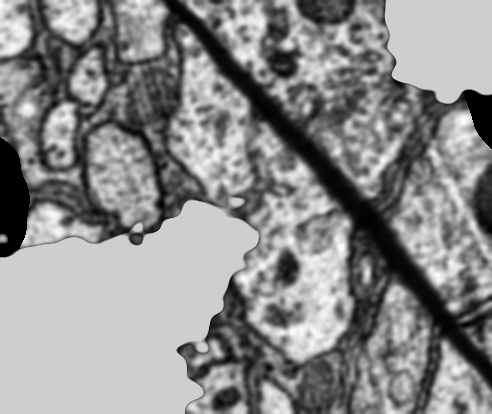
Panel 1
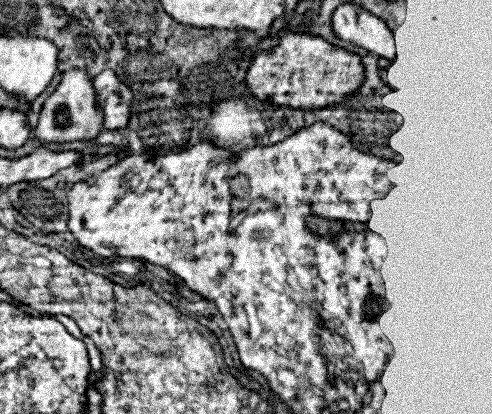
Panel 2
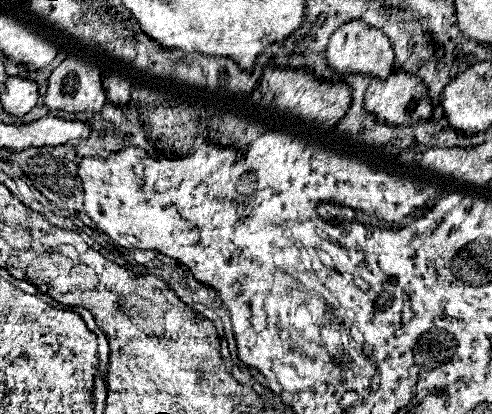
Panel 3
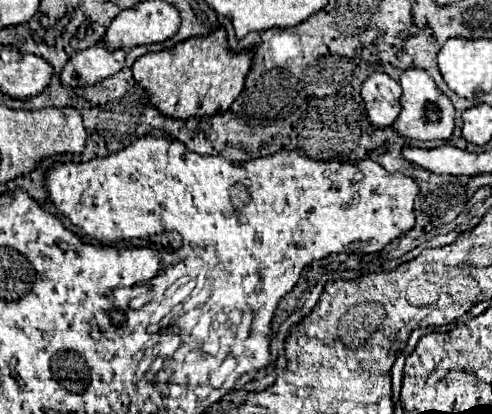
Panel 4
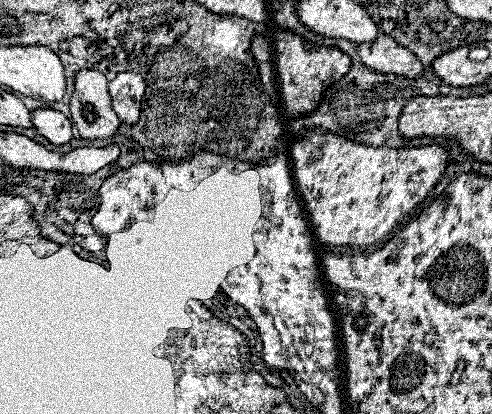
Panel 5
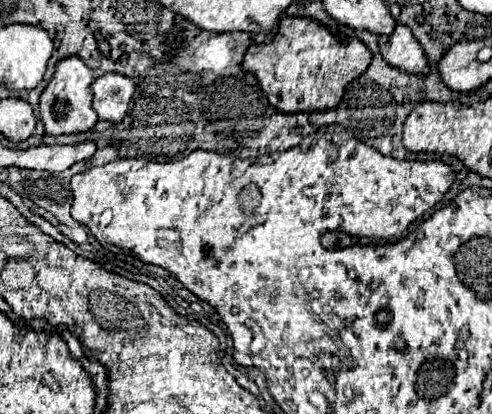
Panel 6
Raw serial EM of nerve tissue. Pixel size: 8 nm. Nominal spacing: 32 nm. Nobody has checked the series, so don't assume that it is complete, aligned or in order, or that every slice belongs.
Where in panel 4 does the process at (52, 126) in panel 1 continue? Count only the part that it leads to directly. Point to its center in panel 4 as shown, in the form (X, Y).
(153, 23)

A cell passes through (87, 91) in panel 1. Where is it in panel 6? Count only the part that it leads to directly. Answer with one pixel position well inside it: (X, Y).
(400, 50)

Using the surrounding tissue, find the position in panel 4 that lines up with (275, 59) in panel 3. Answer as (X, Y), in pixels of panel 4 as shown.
(218, 32)

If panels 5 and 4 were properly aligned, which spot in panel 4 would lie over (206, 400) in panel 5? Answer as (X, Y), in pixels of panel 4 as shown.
(329, 410)

